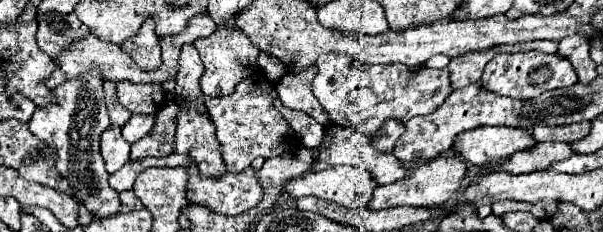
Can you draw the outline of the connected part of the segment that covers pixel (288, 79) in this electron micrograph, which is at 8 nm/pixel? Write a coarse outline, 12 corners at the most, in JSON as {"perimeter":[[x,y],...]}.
{"perimeter":[[317,67],[283,75],[275,87],[285,107],[327,125],[311,91]]}

